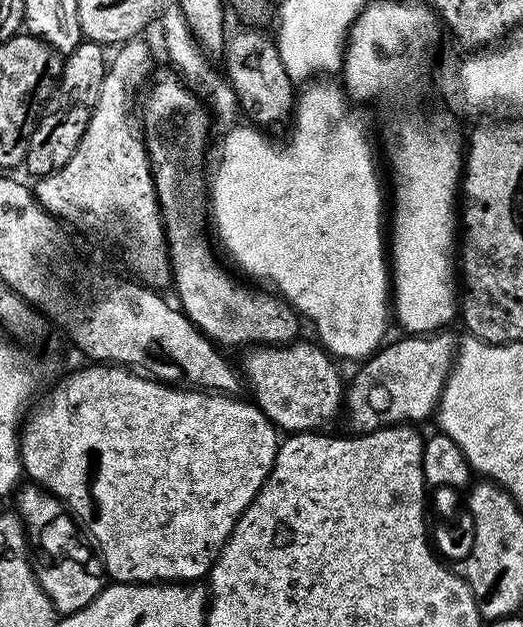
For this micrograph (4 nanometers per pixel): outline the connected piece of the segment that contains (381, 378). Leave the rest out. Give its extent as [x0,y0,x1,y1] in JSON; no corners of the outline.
[345,331,457,434]

